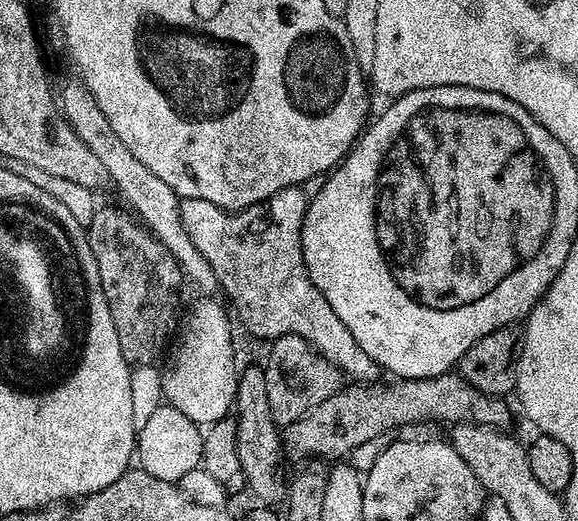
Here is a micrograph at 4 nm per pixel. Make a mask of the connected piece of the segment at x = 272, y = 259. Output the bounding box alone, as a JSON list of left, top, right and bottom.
[180,185,379,383]

